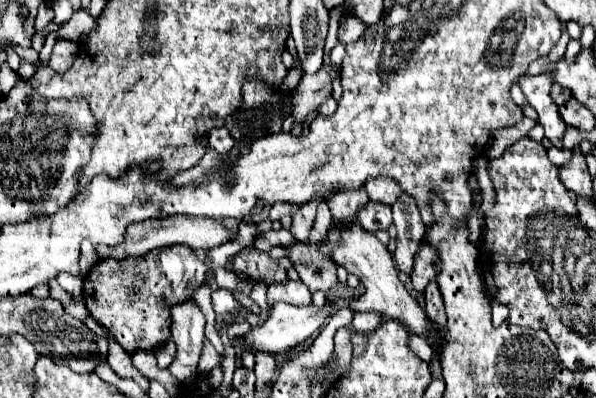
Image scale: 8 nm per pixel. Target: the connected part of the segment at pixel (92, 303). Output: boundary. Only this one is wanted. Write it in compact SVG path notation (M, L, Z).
M165 246L151 250L145 256L129 256L123 260L117 258L105 258L97 260L97 264L87 272L85 282L83 282L83 300L89 310L89 314L107 330L113 332L115 340L123 346L127 354L135 354L139 350L153 350L159 344L165 344L171 334L169 334L169 308L177 302L185 302L193 296L195 288L199 288L205 282L205 272L207 266L203 260L197 258L189 246Z

